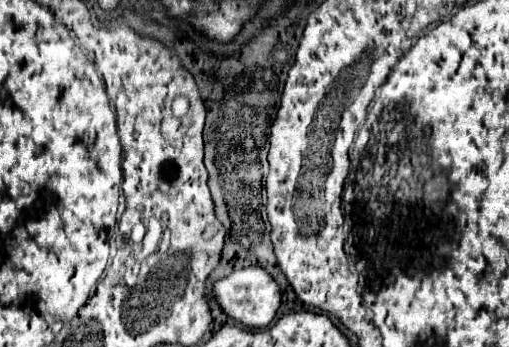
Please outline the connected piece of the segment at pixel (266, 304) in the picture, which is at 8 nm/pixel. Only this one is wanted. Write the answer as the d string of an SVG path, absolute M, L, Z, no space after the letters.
M247 267L233 271L229 277L213 285L213 293L221 309L247 327L267 327L273 321L277 309L281 307L281 289L263 267Z

